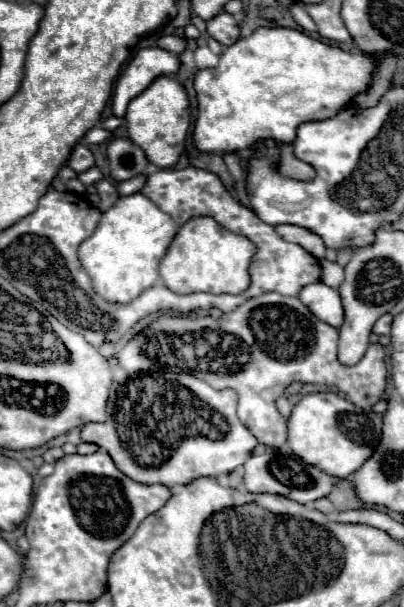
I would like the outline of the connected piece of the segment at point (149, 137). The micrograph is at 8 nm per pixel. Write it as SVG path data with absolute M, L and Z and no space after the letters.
M158 77L144 93L130 101L124 119L128 139L132 139L132 143L136 143L148 155L152 165L160 169L172 169L178 163L180 155L184 153L184 141L190 127L190 107L188 95L176 79Z

